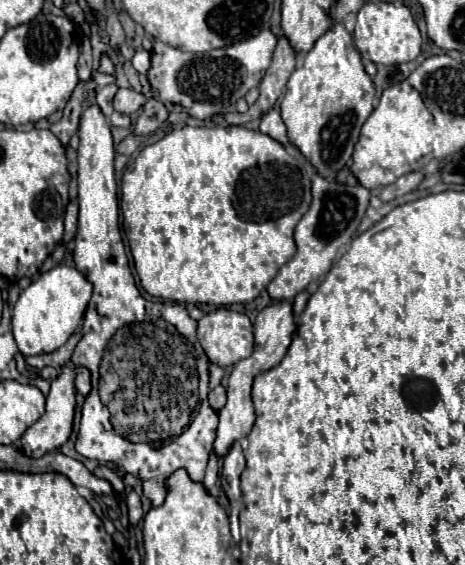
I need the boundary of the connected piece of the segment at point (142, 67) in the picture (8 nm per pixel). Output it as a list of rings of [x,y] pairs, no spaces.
[[[138,50],[138,52],[134,52],[134,56],[132,56],[132,66],[138,70],[138,74],[146,74],[148,70],[150,70],[150,66],[152,66],[152,62],[150,62],[150,52],[146,52],[146,50]]]

